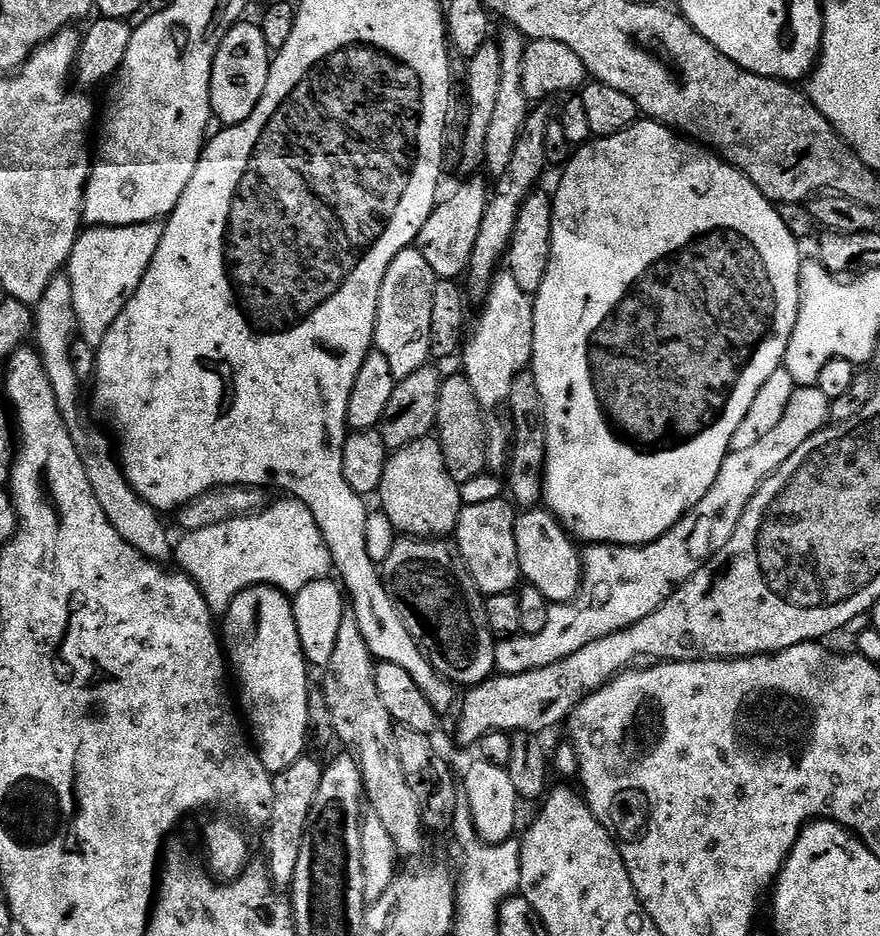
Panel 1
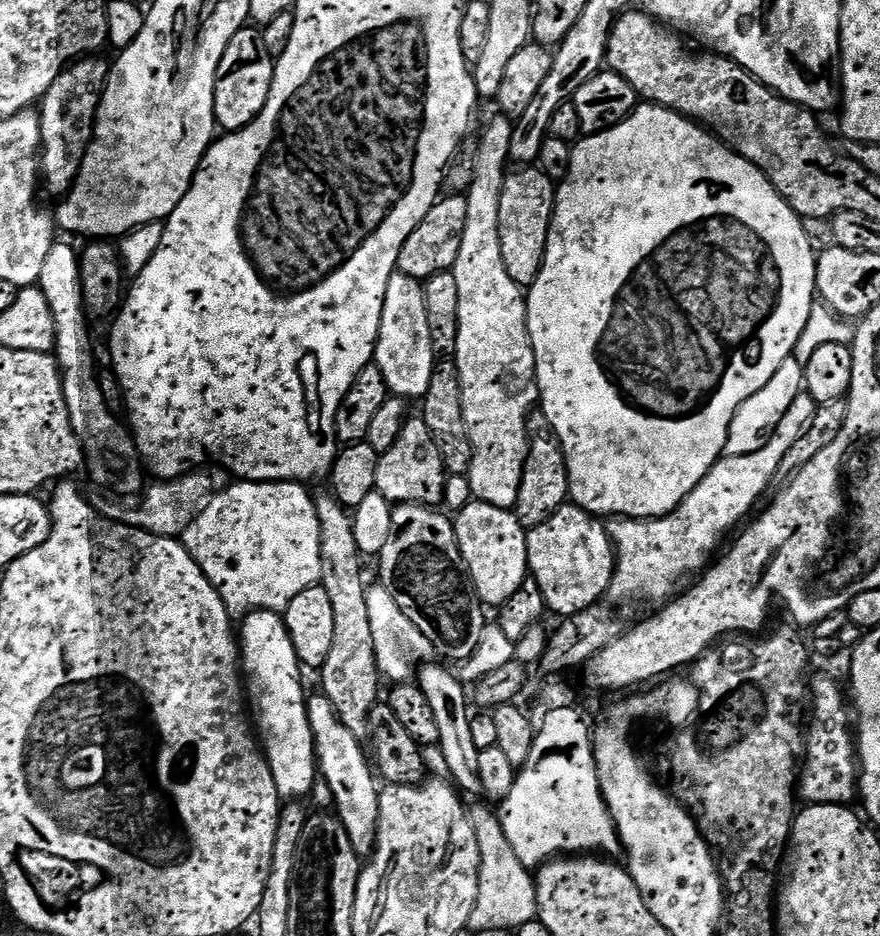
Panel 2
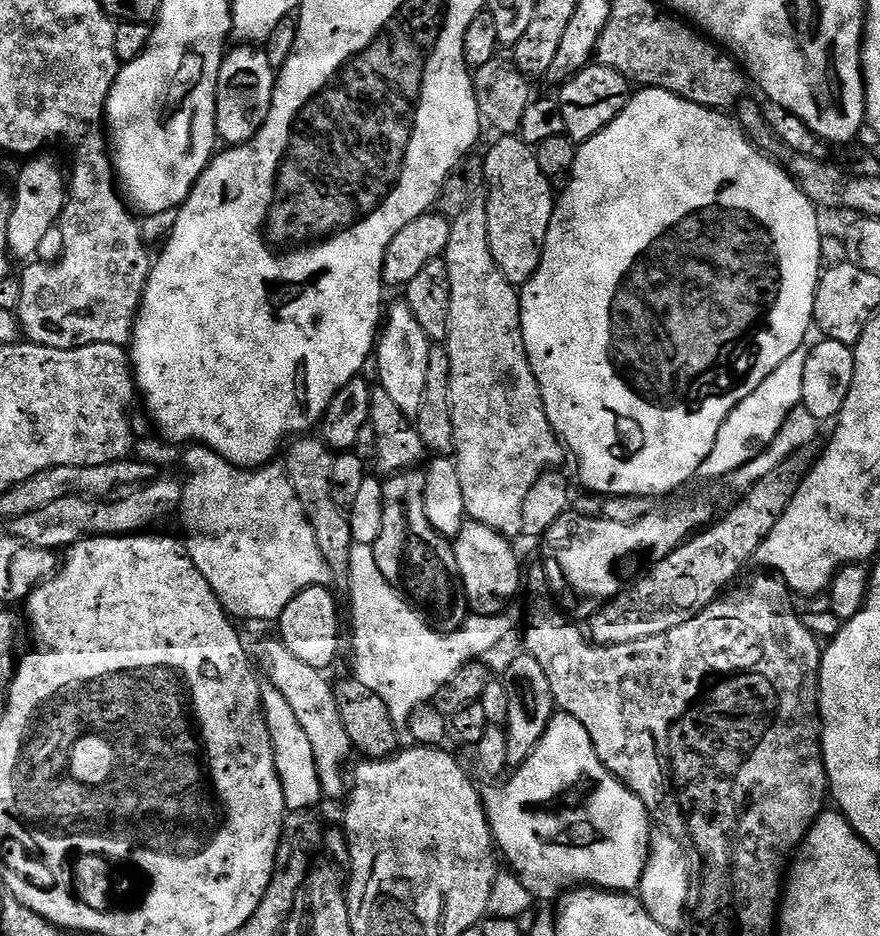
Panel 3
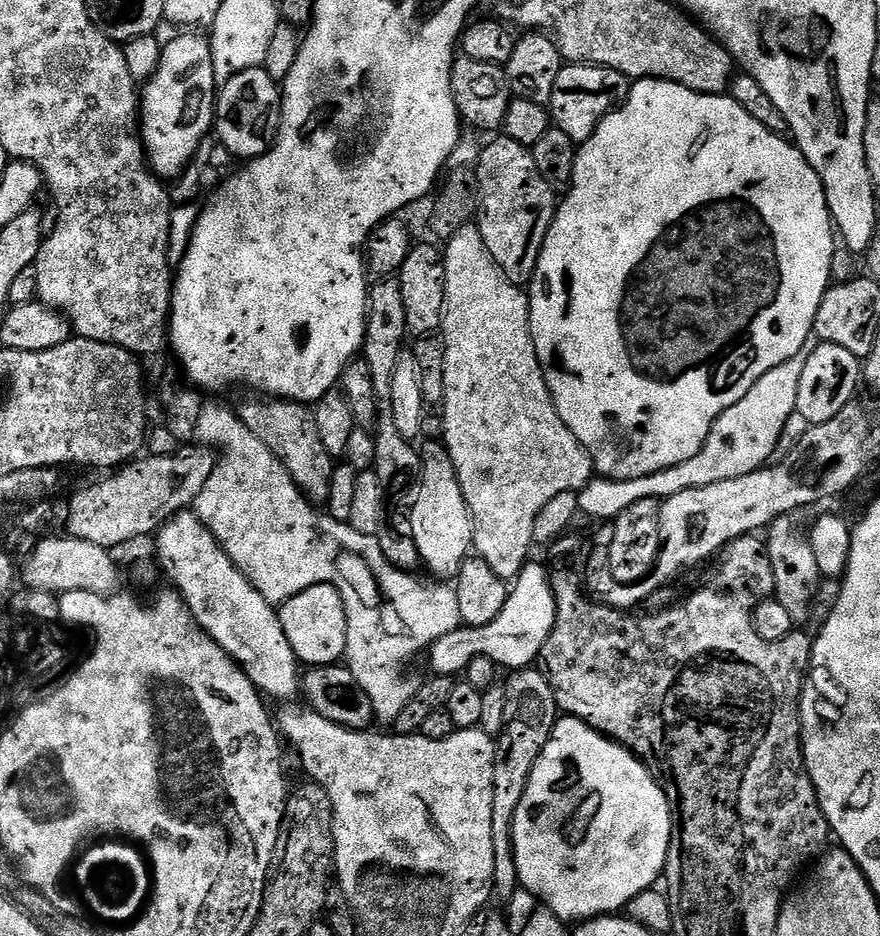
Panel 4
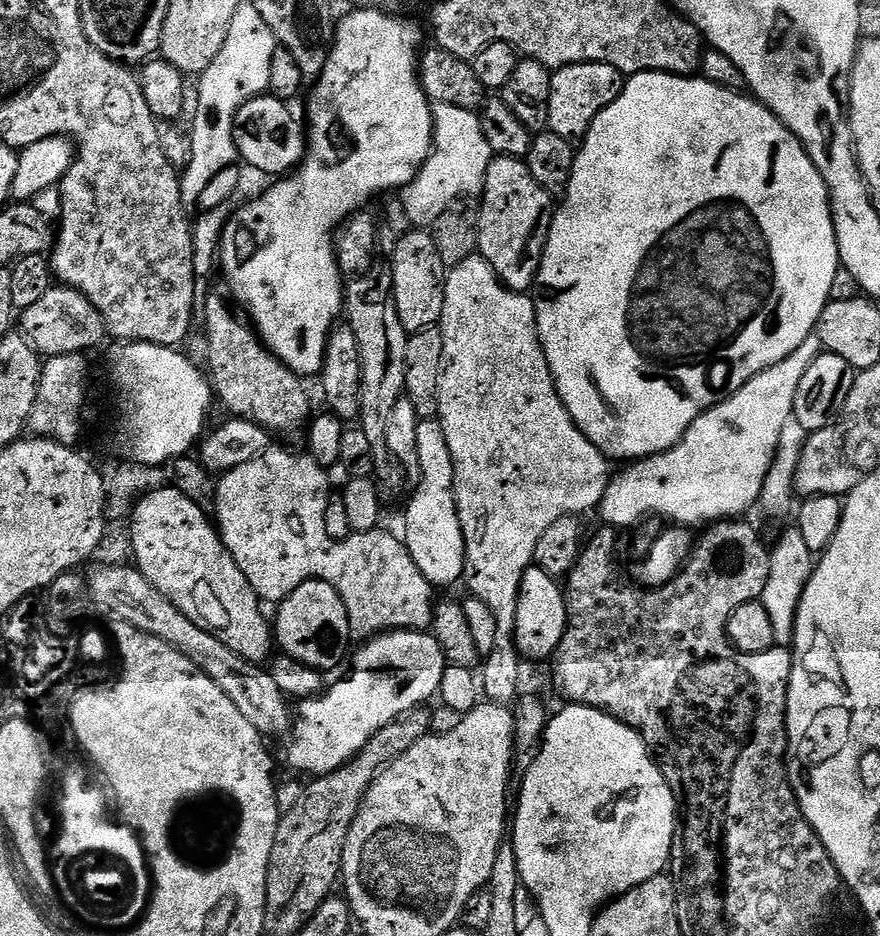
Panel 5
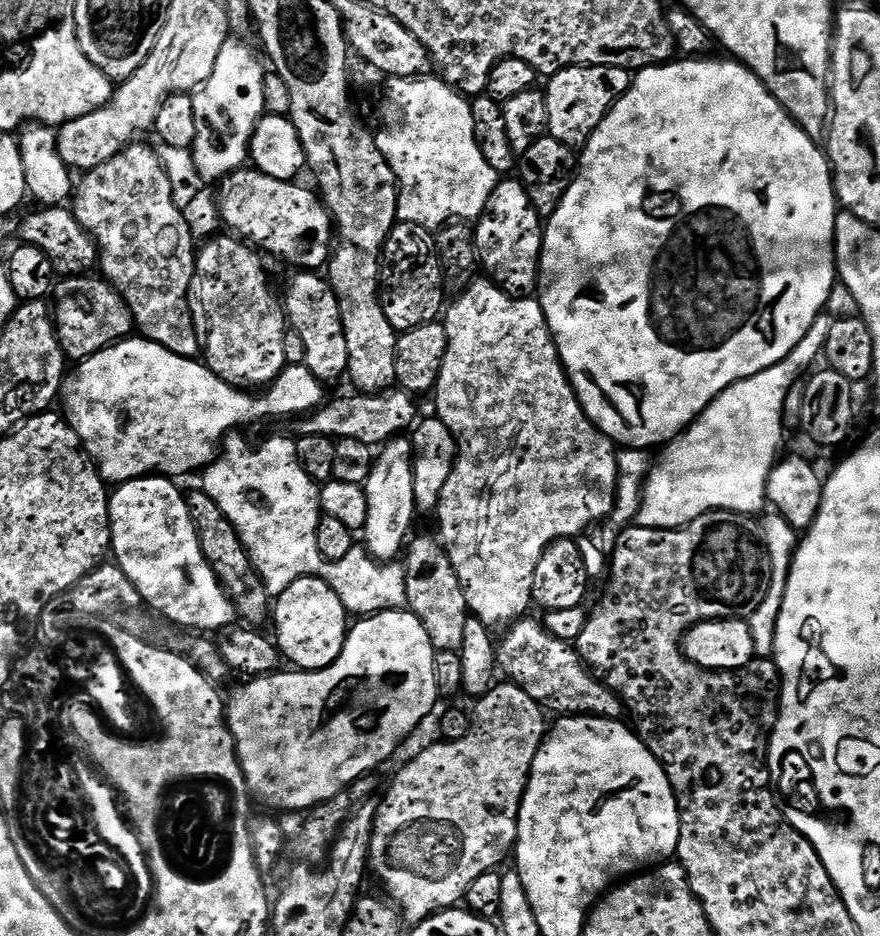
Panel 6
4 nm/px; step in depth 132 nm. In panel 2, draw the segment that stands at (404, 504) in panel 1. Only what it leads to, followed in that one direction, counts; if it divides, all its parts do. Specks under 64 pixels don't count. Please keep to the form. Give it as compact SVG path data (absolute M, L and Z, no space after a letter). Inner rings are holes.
M409 418L404 421L394 446L380 453L376 491L393 506L398 504L436 506L443 501L444 487L448 478L448 473L444 471L442 454L438 454L438 446L434 446L434 438L430 438L430 426L426 426L423 418L416 420Z

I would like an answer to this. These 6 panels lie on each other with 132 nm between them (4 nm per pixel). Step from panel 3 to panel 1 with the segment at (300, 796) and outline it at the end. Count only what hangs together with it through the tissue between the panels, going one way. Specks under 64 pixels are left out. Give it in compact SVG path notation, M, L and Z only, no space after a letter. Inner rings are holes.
M265 584L238 594L222 617L222 644L231 671L233 668L240 679L239 707L242 712L244 707L246 720L248 715L247 723L262 766L273 774L294 766L309 747L307 700L310 665L304 658L302 642L298 642L298 626L294 622L291 599Z

